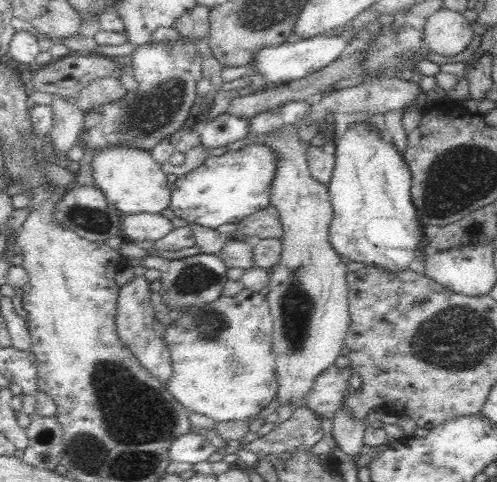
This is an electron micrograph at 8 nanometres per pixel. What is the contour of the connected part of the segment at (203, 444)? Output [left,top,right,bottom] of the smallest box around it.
[169,431,218,466]

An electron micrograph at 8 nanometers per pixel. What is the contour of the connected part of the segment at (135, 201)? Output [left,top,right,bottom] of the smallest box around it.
[91,146,171,216]

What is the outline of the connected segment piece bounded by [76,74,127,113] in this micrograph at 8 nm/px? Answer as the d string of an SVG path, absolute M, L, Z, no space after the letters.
M110 75L106 78L96 79L80 89L77 94L77 107L83 112L88 112L95 106L115 101L122 98L127 90L120 83L116 75Z

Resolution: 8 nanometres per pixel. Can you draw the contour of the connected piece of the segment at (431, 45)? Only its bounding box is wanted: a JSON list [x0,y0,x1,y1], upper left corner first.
[423,6,475,58]

